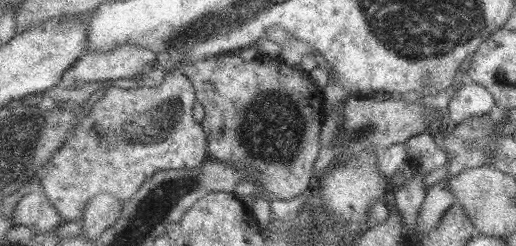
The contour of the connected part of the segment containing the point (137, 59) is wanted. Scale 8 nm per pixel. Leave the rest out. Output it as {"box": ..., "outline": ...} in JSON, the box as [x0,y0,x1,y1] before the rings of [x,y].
{"box":[60,43,156,89],"outline":[[[123,43],[112,51],[90,51],[63,75],[60,86],[73,89],[92,81],[136,79],[144,75],[144,67],[156,63],[156,59],[155,51],[133,43]]]}

